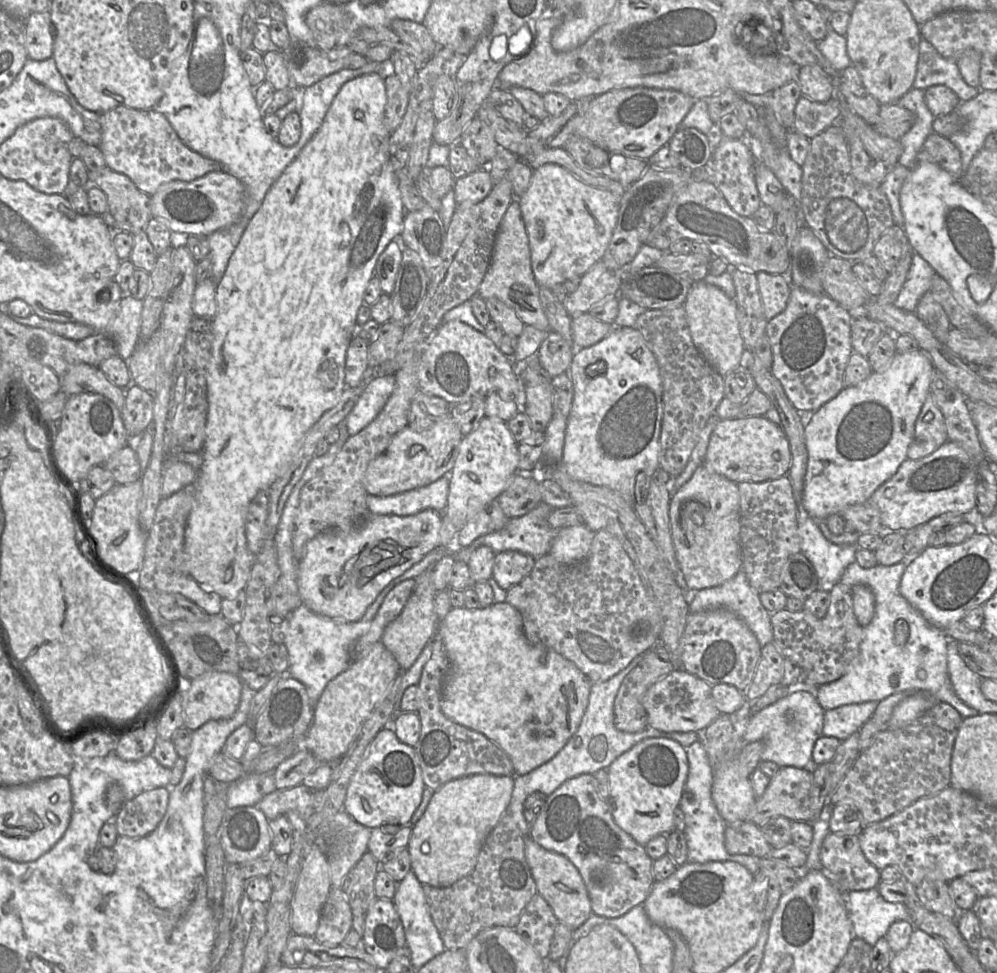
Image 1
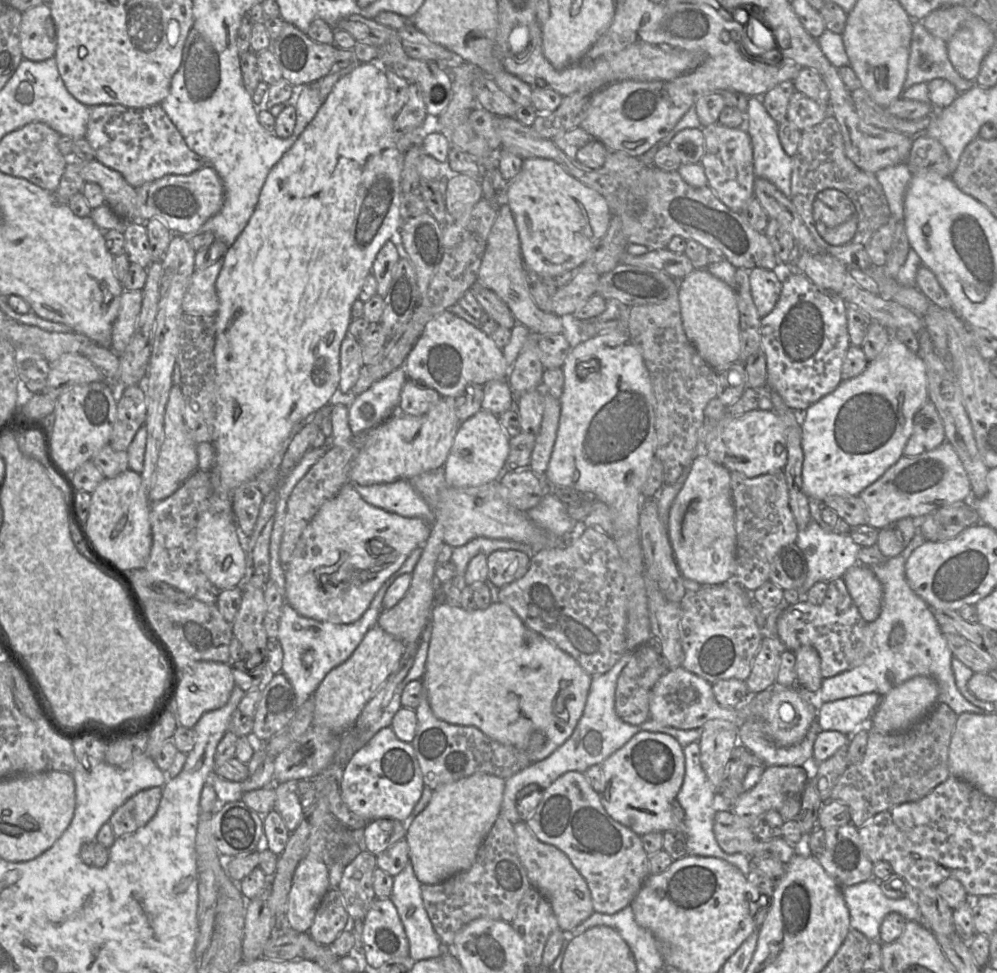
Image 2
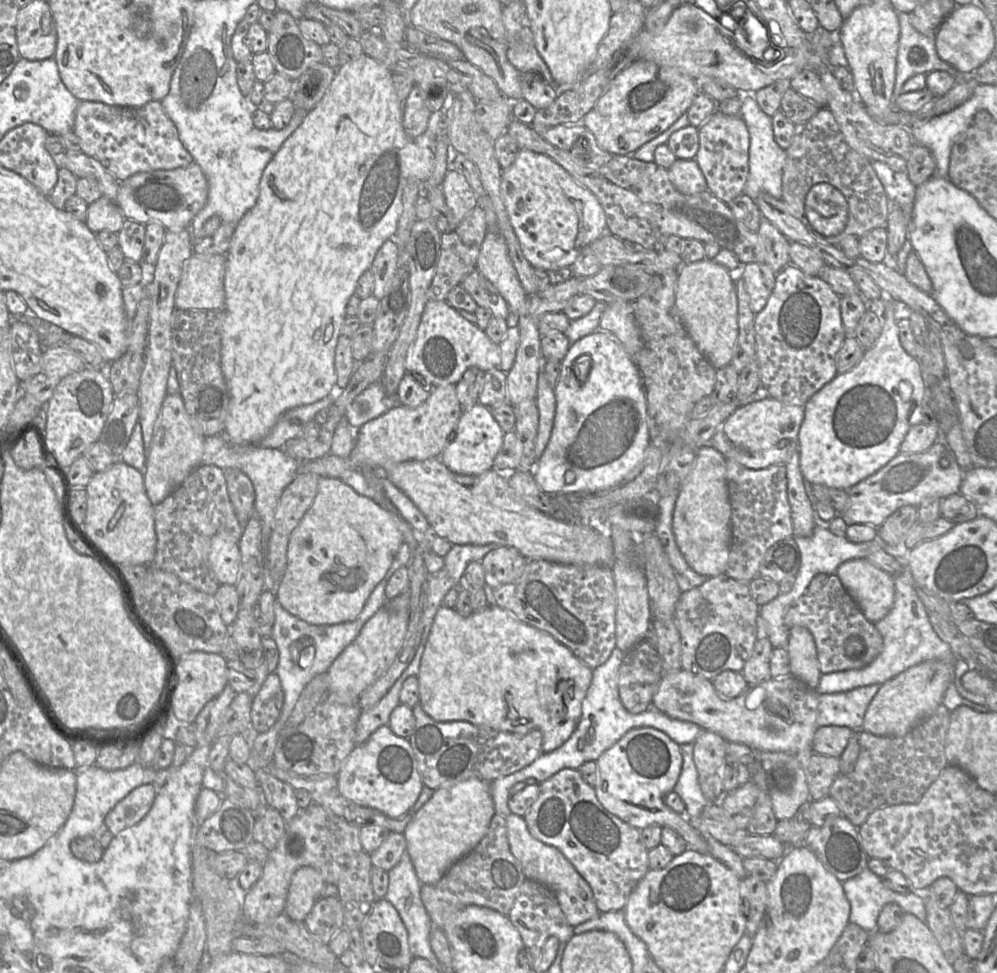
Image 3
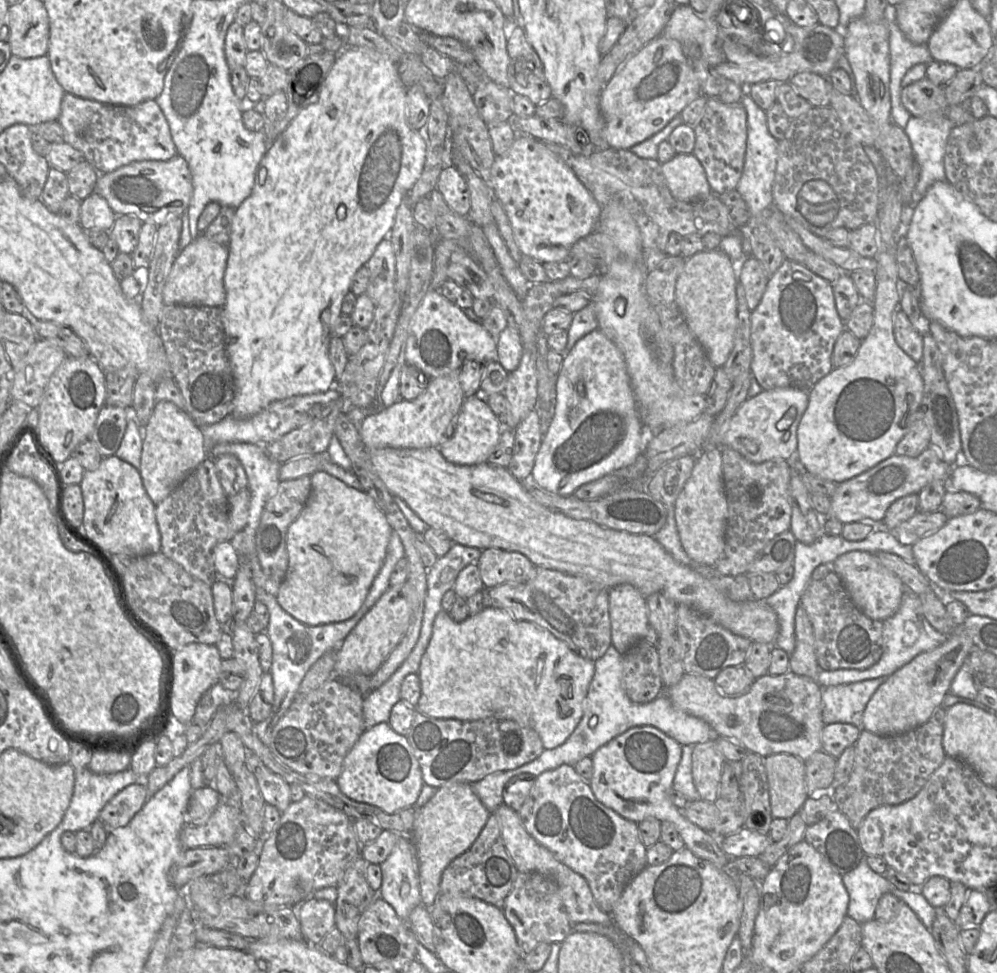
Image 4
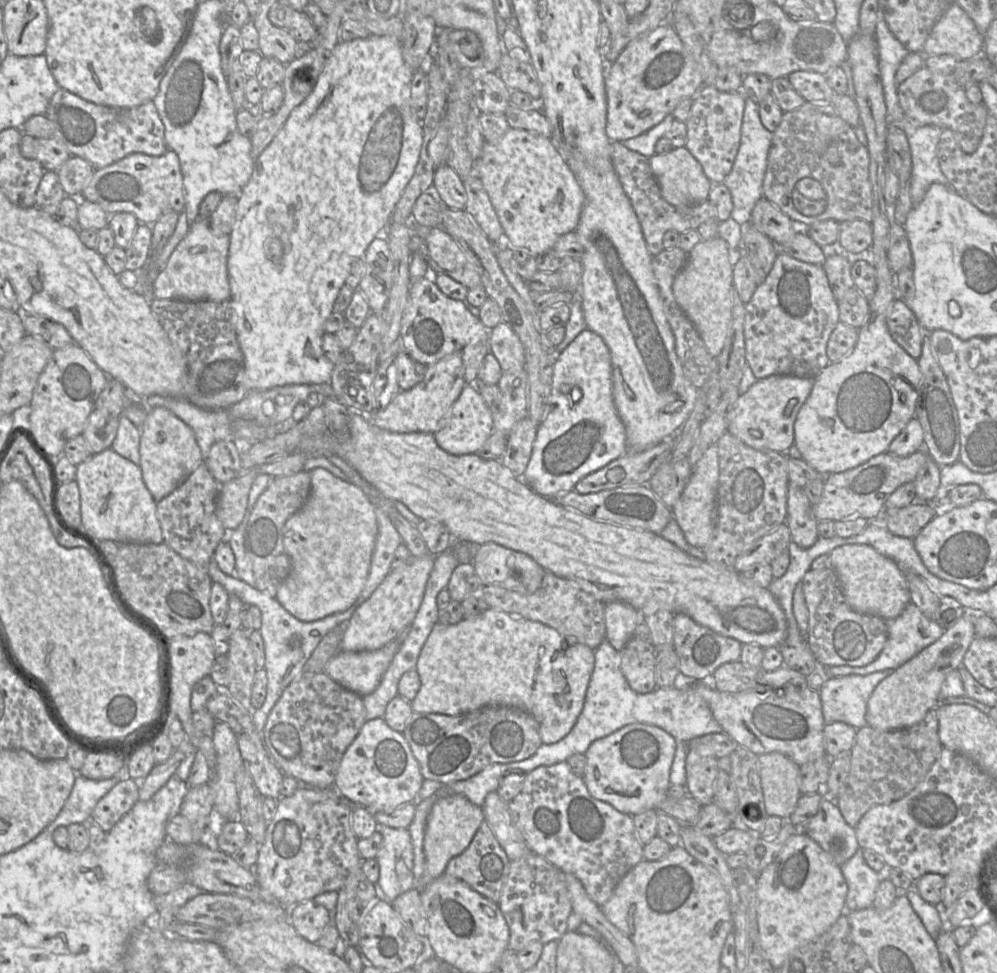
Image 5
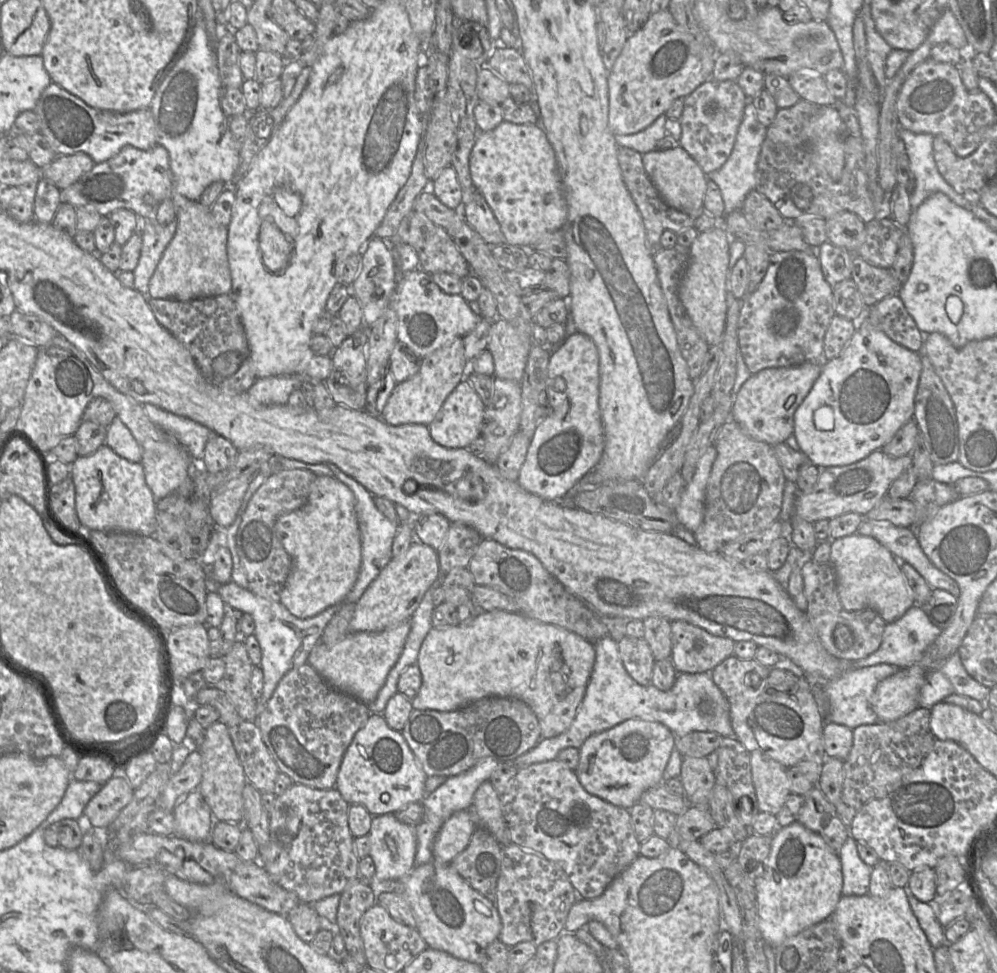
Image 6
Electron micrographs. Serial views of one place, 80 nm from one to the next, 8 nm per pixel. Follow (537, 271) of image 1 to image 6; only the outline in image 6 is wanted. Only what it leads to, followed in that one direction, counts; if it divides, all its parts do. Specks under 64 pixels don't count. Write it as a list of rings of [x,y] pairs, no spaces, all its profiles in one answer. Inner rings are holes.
[[[503,120],[496,128],[479,132],[472,148],[469,168],[475,189],[491,208],[505,243],[529,250],[546,233],[561,230],[568,208],[559,175],[555,152],[539,124],[515,124]]]

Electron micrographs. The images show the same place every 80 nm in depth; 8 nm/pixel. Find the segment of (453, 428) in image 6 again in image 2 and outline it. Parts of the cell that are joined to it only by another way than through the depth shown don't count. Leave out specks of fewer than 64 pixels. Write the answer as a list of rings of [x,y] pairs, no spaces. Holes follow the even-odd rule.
[[[481,409],[460,422],[447,460],[443,466],[446,482],[451,487],[476,487],[500,478],[509,455],[509,436],[502,428],[498,415]]]

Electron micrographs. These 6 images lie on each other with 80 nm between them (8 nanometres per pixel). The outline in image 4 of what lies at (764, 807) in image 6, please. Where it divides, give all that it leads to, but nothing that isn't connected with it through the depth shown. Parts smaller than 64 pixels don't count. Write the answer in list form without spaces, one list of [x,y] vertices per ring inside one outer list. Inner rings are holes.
[[[791,754],[764,758],[773,819],[790,820],[810,795],[806,789],[805,762]]]

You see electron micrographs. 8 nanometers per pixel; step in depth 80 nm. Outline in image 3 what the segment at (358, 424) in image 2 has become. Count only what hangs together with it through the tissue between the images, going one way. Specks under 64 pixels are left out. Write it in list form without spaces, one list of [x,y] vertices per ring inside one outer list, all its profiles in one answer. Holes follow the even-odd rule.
[[[380,382],[371,384],[346,407],[345,418],[359,429],[366,422],[377,418],[396,406],[398,398],[388,395]]]

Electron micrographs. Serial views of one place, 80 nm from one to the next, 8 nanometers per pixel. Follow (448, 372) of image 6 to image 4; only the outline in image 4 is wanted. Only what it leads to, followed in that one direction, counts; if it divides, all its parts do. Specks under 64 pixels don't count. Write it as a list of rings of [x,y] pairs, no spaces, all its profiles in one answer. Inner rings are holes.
[[[459,371],[430,378],[428,386],[417,398],[400,399],[386,409],[370,412],[358,424],[358,432],[368,450],[385,447],[438,448],[453,435],[464,400]]]

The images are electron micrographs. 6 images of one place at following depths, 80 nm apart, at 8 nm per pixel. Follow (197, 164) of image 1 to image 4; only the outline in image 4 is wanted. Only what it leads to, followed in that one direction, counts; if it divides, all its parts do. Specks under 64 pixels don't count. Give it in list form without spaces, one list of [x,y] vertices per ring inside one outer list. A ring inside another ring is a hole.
[[[65,93],[61,102],[59,124],[64,130],[64,141],[83,153],[85,160],[99,173],[105,174],[132,162],[167,161],[177,155],[170,128],[156,100],[146,100],[136,106],[103,104]]]

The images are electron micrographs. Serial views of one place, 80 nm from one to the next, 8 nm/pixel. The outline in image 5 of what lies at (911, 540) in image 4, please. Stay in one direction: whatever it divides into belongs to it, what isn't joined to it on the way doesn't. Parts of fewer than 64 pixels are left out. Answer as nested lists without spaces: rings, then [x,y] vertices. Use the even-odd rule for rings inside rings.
[[[912,503],[900,509],[886,510],[876,521],[883,525],[895,536],[914,539],[916,535],[936,516],[933,503]]]

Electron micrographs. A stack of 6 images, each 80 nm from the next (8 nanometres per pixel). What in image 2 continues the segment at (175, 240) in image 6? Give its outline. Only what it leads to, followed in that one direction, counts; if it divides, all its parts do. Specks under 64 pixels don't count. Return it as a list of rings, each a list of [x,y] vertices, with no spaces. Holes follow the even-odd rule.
[[[218,260],[206,269],[194,271],[182,301],[184,313],[217,314],[219,299],[215,284],[221,269],[222,260]]]

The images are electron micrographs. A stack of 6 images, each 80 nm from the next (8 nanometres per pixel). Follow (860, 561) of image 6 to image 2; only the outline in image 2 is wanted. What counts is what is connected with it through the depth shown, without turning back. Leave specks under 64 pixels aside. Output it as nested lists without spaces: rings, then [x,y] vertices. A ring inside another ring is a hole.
[[[858,562],[842,579],[862,618],[873,622],[881,612],[883,588],[871,568]]]

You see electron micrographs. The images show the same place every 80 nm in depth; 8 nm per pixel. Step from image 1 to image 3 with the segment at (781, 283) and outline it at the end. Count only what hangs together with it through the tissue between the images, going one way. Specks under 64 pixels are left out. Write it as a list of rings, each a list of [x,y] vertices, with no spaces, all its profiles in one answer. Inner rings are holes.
[[[752,262],[742,265],[739,275],[749,294],[751,311],[757,314],[763,310],[774,289],[776,273],[764,262]]]

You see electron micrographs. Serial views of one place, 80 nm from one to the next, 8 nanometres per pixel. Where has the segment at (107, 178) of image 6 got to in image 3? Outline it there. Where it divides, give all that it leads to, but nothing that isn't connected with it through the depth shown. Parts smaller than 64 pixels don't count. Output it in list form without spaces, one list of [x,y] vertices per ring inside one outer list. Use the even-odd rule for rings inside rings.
[[[196,163],[172,170],[141,172],[120,182],[116,204],[124,217],[142,224],[159,222],[167,230],[179,231],[191,225],[208,198],[207,179]]]

